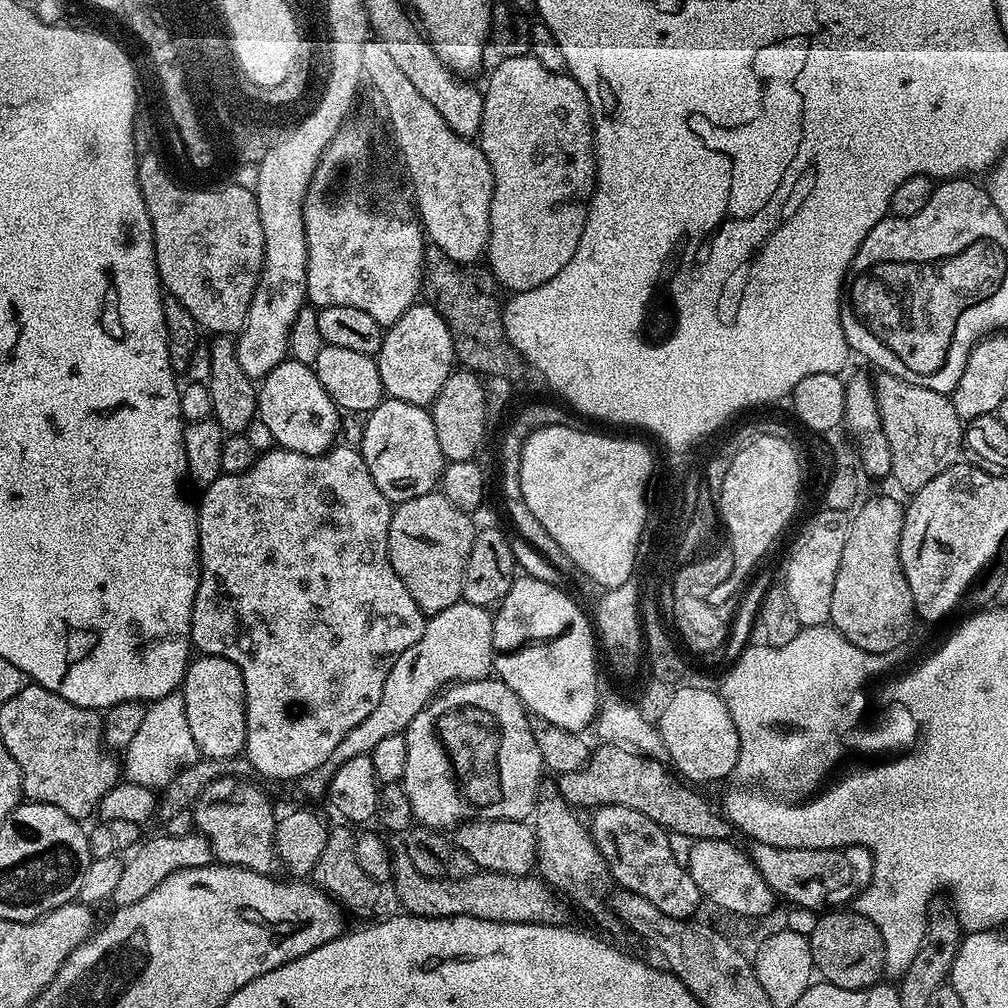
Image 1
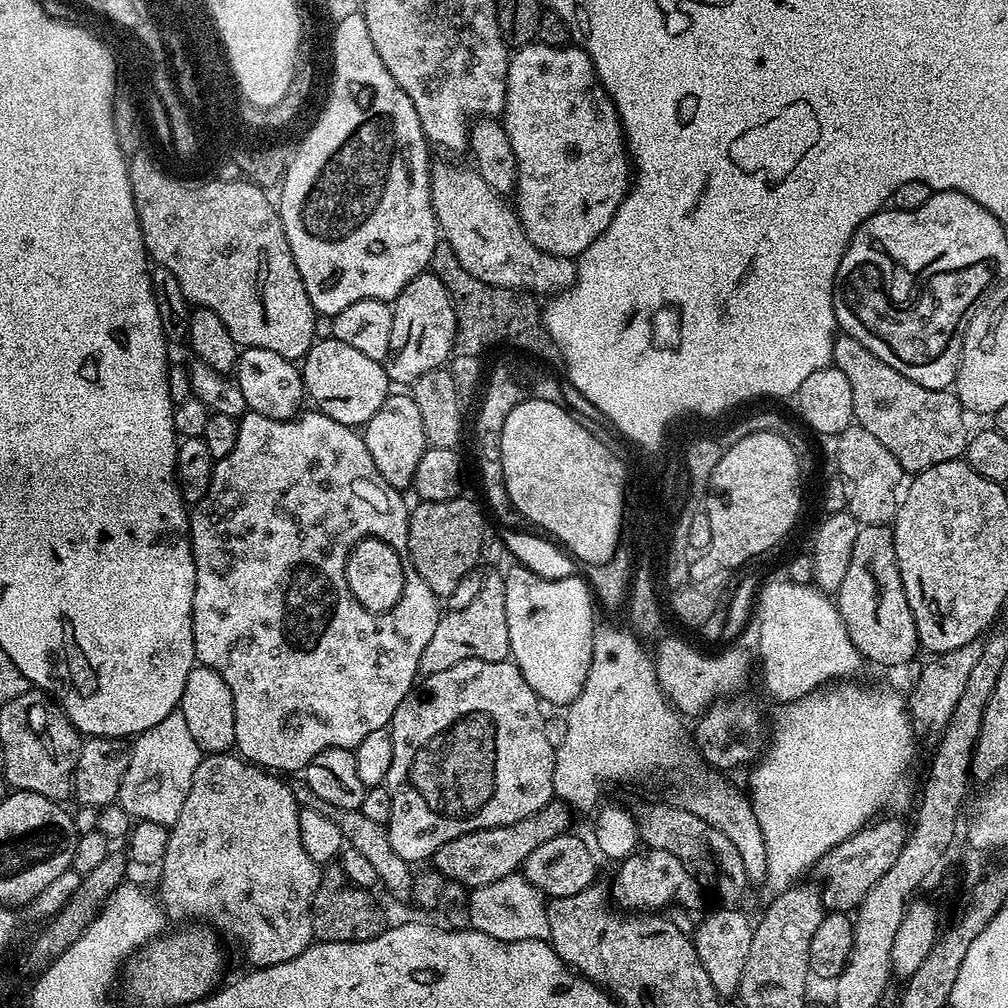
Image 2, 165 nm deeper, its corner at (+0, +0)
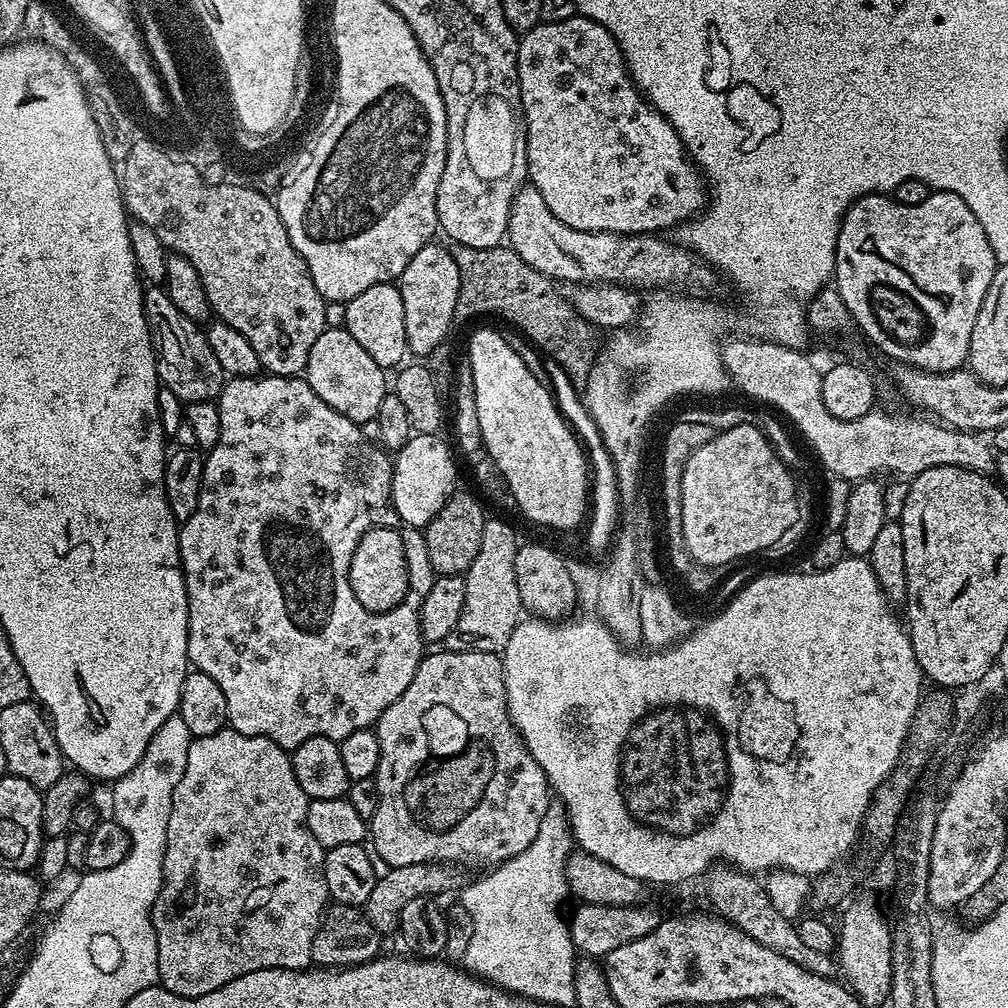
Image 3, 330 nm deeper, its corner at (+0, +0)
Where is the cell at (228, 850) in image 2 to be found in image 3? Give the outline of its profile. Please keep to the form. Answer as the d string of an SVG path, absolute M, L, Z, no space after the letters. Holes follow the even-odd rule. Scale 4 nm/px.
M225 726L214 734L206 734L193 739L190 754L186 754L186 770L174 790L174 798L170 806L170 822L166 826L164 881L158 898L152 903L152 925L156 931L156 945L158 946L159 987L185 998L198 998L254 970L281 968L299 972L312 964L314 934L318 934L320 923L323 922L325 911L330 904L330 897L324 877L326 849L318 842L318 838L314 838L314 834L310 834L306 826L308 802L308 796L302 790L302 786L298 786L298 778L294 778L291 755L274 742L270 742L270 738L247 736Z

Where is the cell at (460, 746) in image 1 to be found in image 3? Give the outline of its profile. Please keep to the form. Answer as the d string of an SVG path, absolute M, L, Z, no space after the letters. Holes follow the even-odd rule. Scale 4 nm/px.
M429 651L421 660L410 686L406 686L402 698L398 698L394 706L390 706L381 714L374 725L374 731L378 738L380 757L374 777L378 786L378 810L374 810L370 821L370 844L372 840L371 847L375 855L381 861L384 859L388 868L441 862L457 866L464 866L464 863L495 866L503 860L514 858L514 854L522 854L522 850L526 850L526 846L534 842L534 837L538 835L538 826L542 826L542 818L546 818L546 810L550 803L550 785L542 766L534 762L530 750L525 746L520 731L512 725L504 685L504 661L497 653Z

